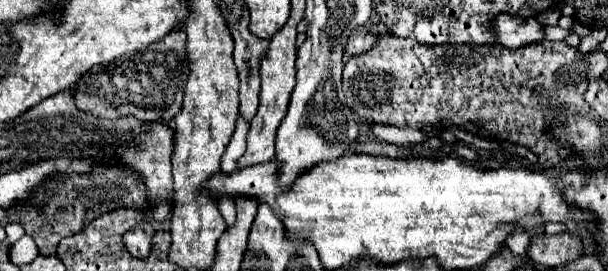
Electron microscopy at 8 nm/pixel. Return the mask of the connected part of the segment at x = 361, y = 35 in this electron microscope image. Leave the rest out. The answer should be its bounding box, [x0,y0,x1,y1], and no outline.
[347,30,377,56]

